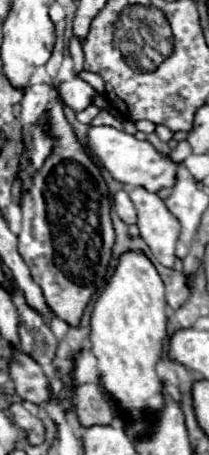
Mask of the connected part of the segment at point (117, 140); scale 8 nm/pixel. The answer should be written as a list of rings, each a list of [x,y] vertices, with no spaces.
[[[89,126],[87,140],[91,154],[109,170],[109,174],[117,182],[125,186],[145,186],[149,192],[173,186],[177,164],[171,162],[167,156],[159,154],[147,140],[141,142],[135,136],[111,126]]]

